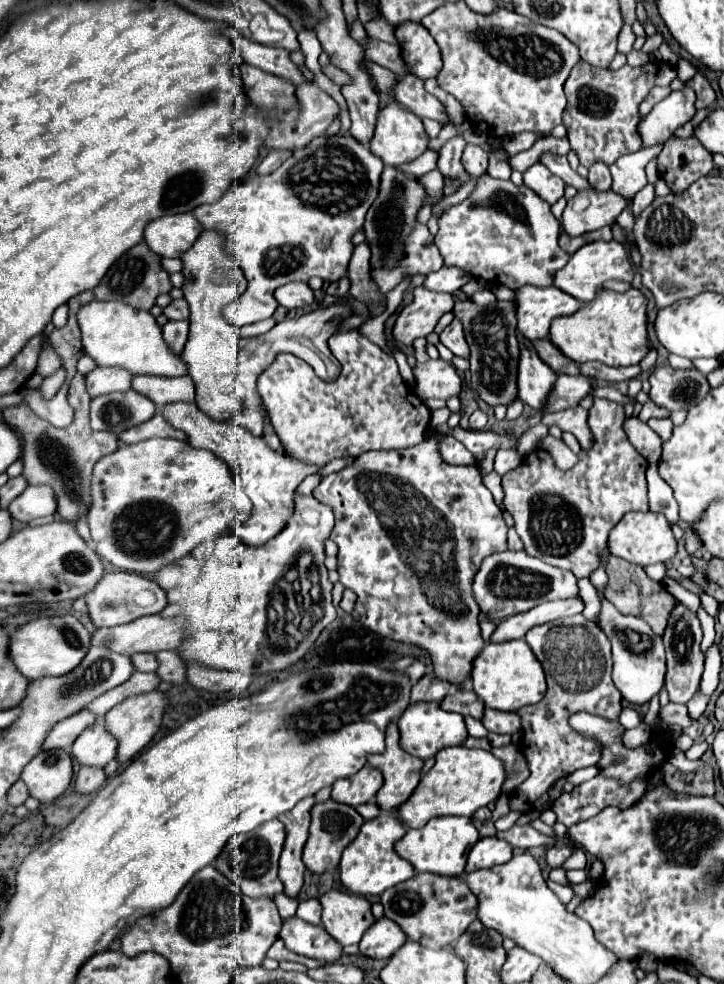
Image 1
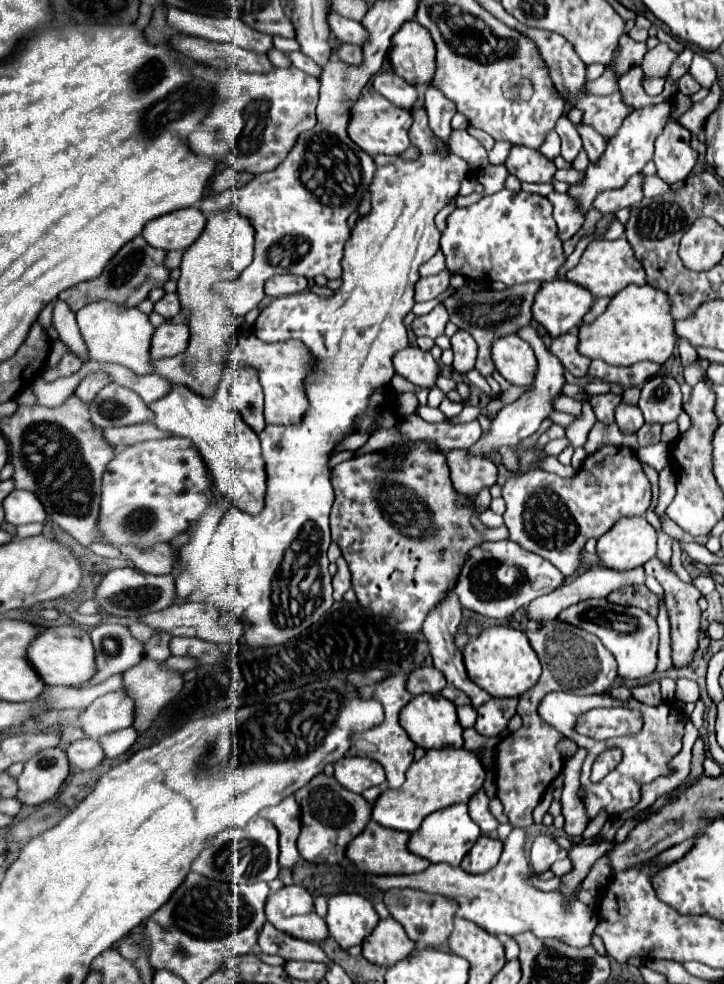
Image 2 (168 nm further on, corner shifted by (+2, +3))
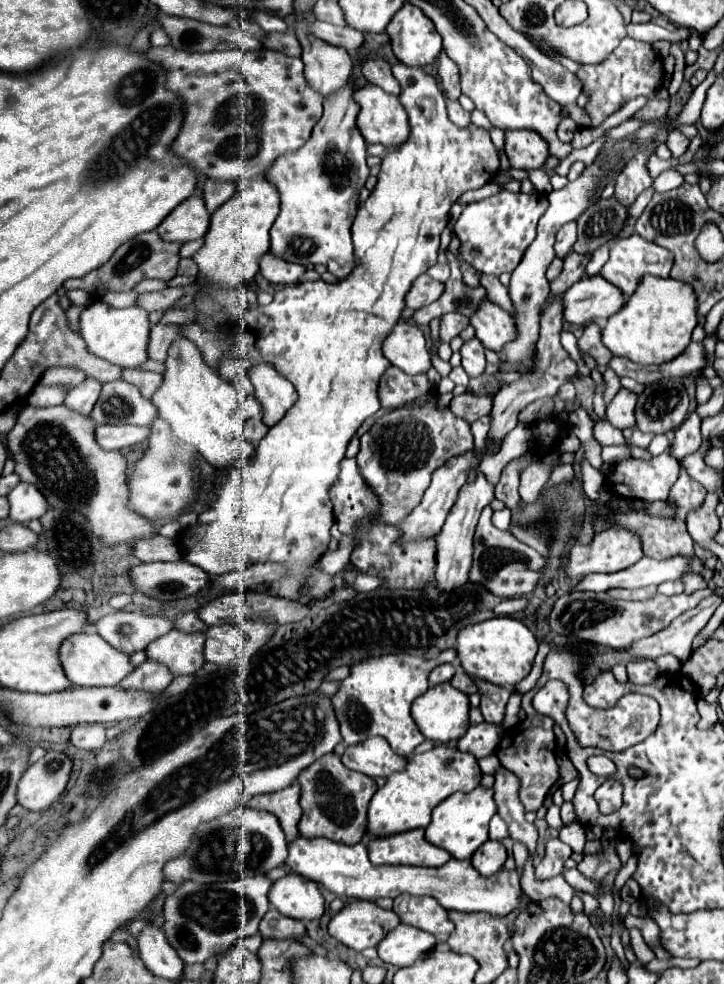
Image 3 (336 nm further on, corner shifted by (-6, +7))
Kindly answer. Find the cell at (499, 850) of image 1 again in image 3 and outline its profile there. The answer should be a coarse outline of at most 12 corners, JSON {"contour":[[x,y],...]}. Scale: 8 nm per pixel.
{"contour":[[490,839],[470,861],[480,875],[504,865],[506,847]]}

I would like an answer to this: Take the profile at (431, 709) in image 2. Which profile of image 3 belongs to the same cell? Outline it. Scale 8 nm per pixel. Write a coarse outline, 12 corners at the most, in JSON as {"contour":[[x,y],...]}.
{"contour":[[450,683],[412,703],[420,733],[436,743],[468,731],[468,695]]}

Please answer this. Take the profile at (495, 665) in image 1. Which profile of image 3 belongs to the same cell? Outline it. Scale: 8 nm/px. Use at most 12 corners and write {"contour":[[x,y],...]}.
{"contour":[[494,617],[458,635],[468,675],[512,689],[532,669],[534,633]]}

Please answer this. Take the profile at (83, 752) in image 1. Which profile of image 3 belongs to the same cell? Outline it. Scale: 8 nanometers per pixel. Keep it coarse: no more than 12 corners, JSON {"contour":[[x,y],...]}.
{"contour":[[144,661],[120,689],[160,693],[172,683],[170,671]]}

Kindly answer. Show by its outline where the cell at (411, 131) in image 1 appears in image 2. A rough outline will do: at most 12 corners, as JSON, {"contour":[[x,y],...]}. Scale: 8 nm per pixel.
{"contour":[[376,91],[352,107],[348,135],[370,157],[410,147],[412,115]]}

